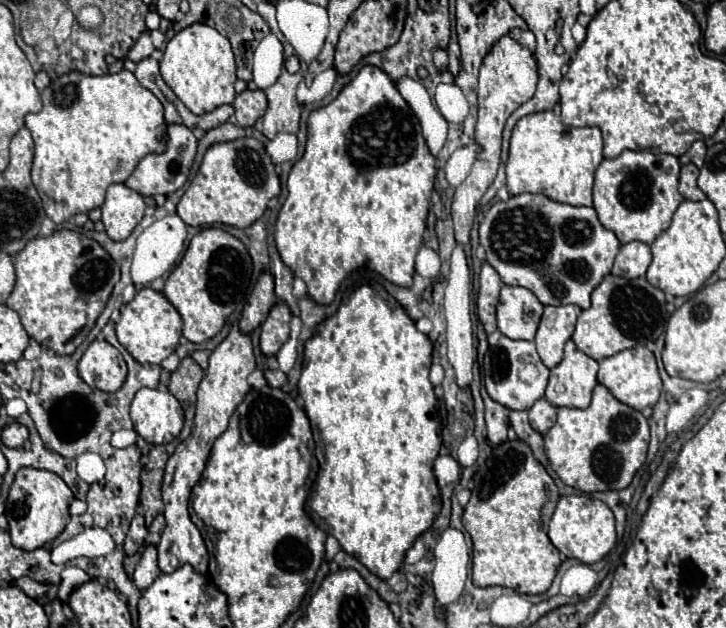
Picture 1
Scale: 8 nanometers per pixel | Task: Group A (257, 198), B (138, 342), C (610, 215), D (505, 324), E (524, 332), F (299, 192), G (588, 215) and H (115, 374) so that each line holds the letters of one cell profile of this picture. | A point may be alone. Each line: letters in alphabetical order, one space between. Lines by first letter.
A
B
C
D E
F
G
H

